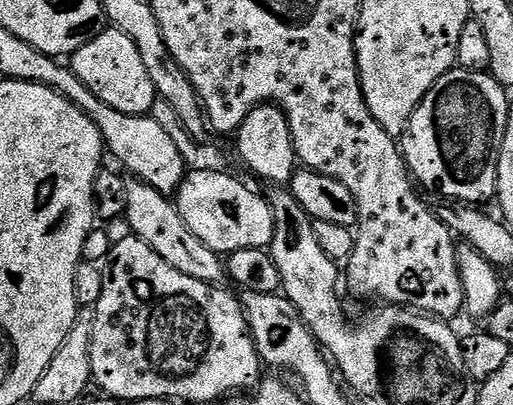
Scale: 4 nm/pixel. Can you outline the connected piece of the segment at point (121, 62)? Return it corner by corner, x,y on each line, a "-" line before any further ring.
106,29
94,37
94,41
82,45
82,49
70,56
70,66
94,97
106,101
110,109
118,109
123,115
149,114
158,98
154,81
150,81
150,73
142,62
142,53
138,53
138,45
121,31

